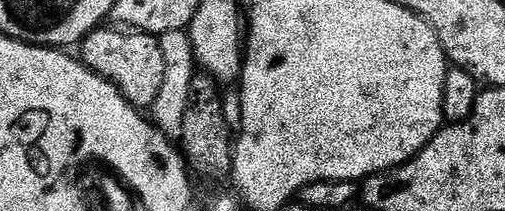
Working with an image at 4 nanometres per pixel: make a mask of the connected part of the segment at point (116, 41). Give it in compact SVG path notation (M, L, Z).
M100 28L88 34L77 47L78 57L95 74L111 82L129 100L129 104L136 108L149 108L157 98L157 92L161 90L161 80L166 76L165 56L161 56L161 44L158 37L153 34L141 34L138 32L128 32L123 28L107 30Z

